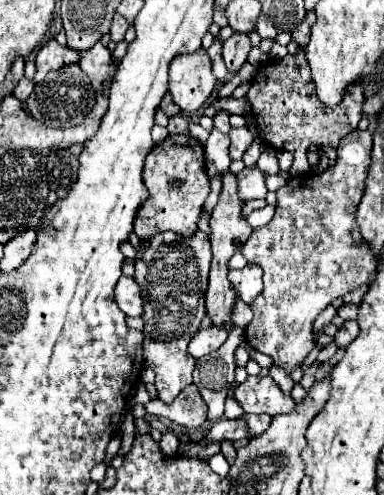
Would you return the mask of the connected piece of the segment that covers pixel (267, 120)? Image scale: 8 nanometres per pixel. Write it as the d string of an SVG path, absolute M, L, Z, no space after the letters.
M300 48L296 56L288 54L282 60L276 60L260 68L246 96L252 114L258 122L258 136L264 140L264 144L276 150L292 152L294 156L294 164L290 168L292 176L302 176L310 172L310 164L306 160L310 144L322 144L324 150L336 150L340 138L354 132L362 118L362 104L364 104L362 86L350 86L338 110L334 110L334 106L332 108L322 106L322 102L318 102L318 96L312 92L314 84L310 82L304 48Z

